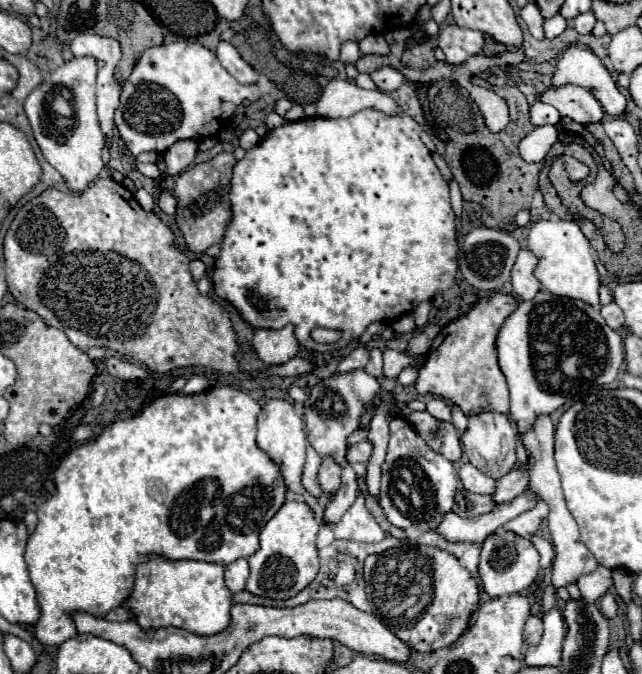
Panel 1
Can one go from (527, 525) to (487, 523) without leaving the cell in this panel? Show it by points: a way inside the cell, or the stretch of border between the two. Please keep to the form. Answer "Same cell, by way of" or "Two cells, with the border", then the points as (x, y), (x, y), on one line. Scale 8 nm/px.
Two cells, with the border (502, 527), (506, 522), (535, 508), (539, 499)

